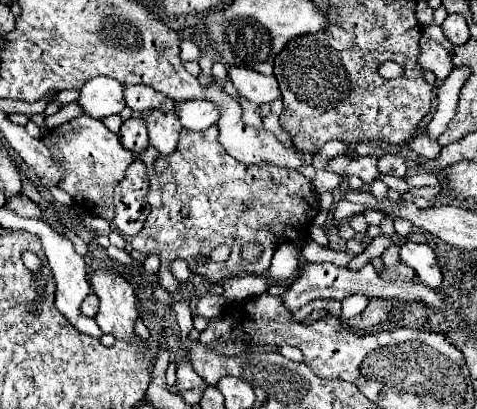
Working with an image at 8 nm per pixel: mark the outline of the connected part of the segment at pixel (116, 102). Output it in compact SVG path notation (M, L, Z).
M93 77L83 85L77 103L81 105L83 113L93 119L117 115L125 107L123 85L109 77Z

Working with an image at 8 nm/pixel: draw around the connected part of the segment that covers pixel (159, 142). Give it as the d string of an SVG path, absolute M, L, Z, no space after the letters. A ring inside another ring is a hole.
M153 109L149 115L145 115L147 129L149 129L149 141L151 145L161 153L169 155L175 151L179 133L181 133L181 123L175 111L163 111L163 109Z

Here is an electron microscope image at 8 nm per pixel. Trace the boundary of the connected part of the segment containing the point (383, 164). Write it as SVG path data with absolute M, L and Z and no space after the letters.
M387 153L378 159L378 170L383 175L392 175L394 177L405 177L407 171L407 161L405 157L397 153Z

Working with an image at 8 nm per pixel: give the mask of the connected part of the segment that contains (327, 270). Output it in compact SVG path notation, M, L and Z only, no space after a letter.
M305 263L301 269L301 275L293 281L293 285L281 295L281 301L285 305L287 311L297 311L303 305L315 301L315 299L337 299L343 301L345 297L353 295L353 293L361 293L365 297L381 297L381 299L393 299L393 301L403 301L403 303L423 303L425 307L439 311L445 307L443 295L413 281L385 281L379 277L379 273L375 271L375 267L371 263L367 263L361 271L349 271L347 267L339 267L333 263Z

